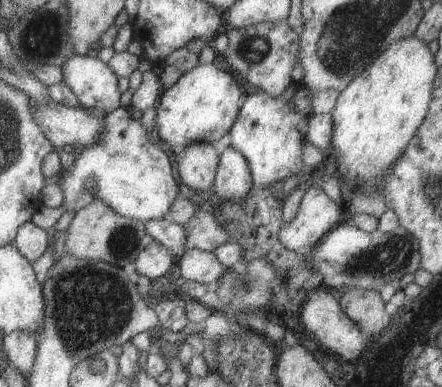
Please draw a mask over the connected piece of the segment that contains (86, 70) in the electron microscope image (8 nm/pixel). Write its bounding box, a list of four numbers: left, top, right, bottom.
[61,54,119,110]

